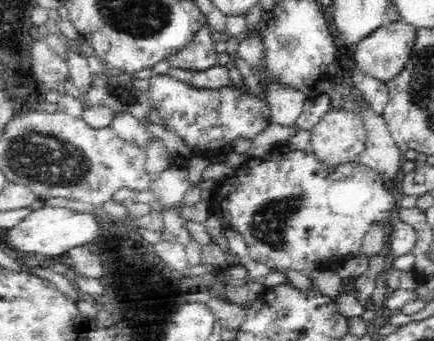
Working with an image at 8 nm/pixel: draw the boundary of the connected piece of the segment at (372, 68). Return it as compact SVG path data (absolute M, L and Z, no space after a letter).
M403 20L392 21L388 26L377 28L371 36L357 44L354 58L356 65L367 75L386 84L399 76L411 60L418 28Z

